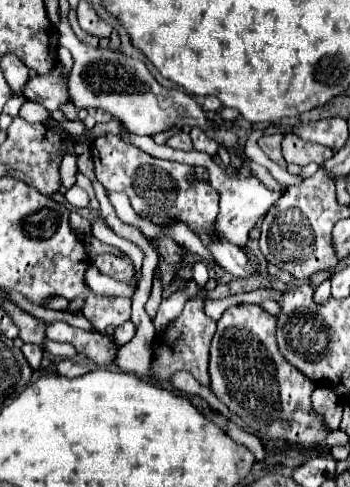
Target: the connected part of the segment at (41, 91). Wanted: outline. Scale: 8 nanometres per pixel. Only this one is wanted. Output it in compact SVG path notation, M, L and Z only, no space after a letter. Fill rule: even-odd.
M55 67L47 77L29 77L23 87L23 95L29 101L43 105L47 111L57 111L69 101L67 83L61 79L61 67Z

